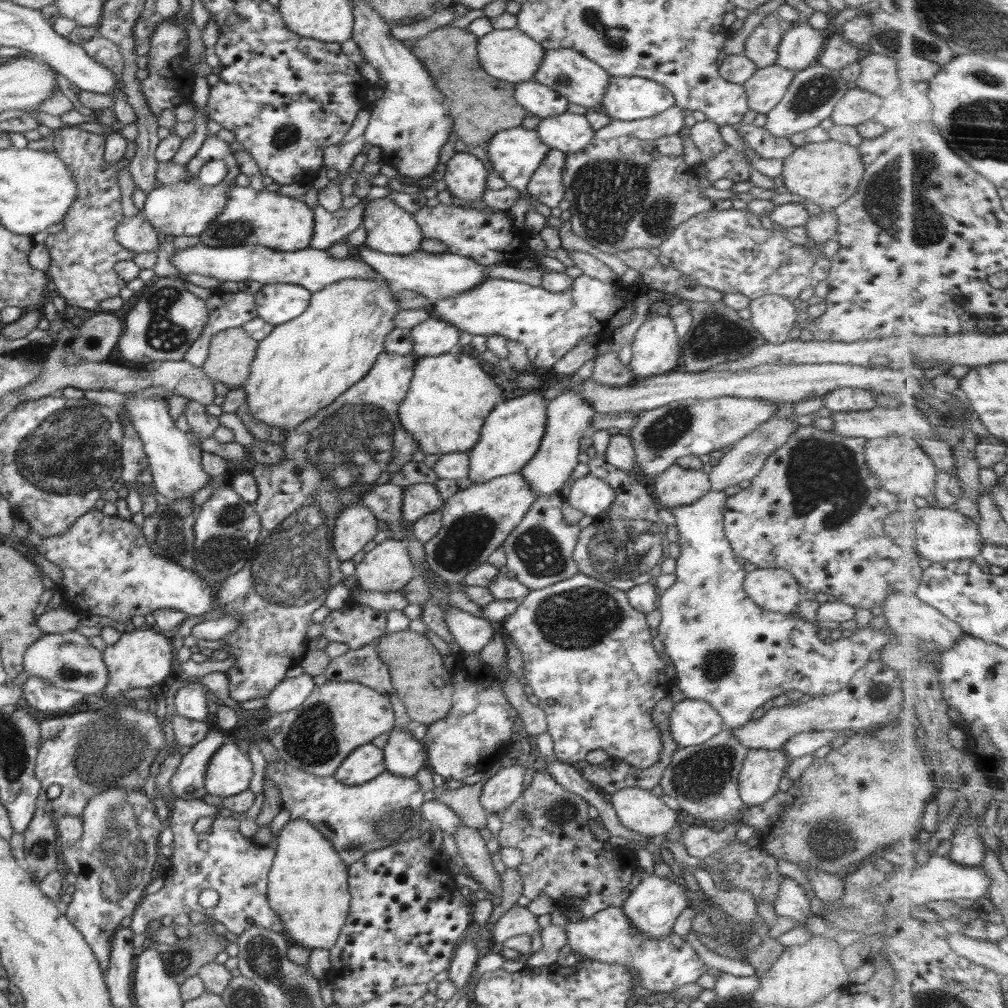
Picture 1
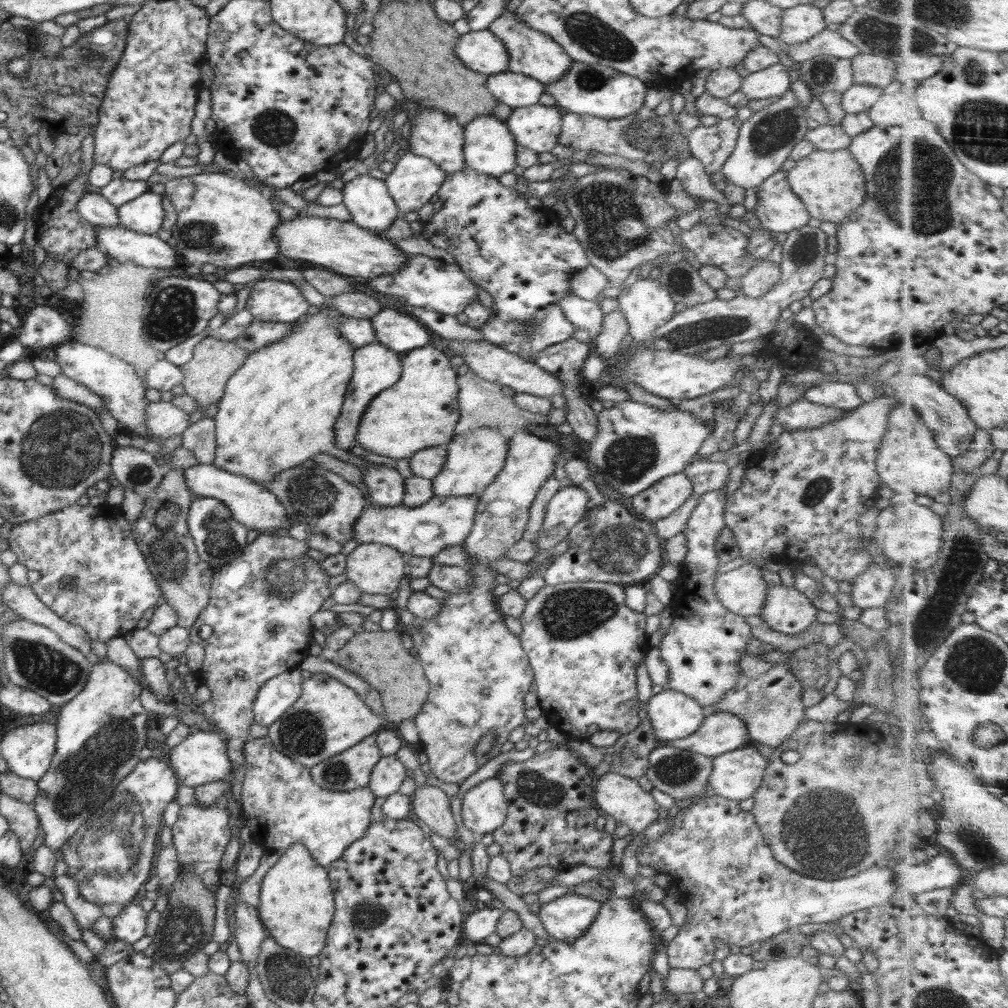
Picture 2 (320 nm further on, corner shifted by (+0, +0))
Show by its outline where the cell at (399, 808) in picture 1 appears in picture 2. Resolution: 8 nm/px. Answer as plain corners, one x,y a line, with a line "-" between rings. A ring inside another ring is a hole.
267,736
248,738
244,743
243,753
245,773
240,790
243,814
240,820
250,829
252,843
262,846
265,850
276,852
279,856
284,855
284,852
294,843
300,843
306,847
320,867
327,868
332,864
331,862
341,858
350,844
360,840
368,830
368,826
372,824
369,822
369,817
376,796
368,785
350,792
324,790
312,780
308,767
276,750

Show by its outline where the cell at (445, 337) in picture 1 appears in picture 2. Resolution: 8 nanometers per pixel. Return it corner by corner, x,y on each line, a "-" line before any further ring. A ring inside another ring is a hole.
389,307
371,318
378,343
398,354
406,354
432,342
432,332
418,319

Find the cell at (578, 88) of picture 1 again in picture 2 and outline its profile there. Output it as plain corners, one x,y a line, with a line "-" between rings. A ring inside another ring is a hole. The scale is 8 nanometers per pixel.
507,6
487,29
505,44
509,54
509,70
512,72
528,75
547,85
556,82
571,69
574,60
560,44
546,34
529,27
514,11
508,10

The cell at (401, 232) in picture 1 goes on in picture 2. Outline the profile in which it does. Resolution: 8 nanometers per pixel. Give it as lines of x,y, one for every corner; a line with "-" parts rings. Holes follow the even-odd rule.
369,173
359,174
353,180
343,183
340,189
352,222
374,234
384,232
396,217
401,216
385,180
376,179

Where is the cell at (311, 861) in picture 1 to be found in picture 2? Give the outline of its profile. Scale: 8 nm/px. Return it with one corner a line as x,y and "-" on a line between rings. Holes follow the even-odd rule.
294,843
266,872
259,897
257,911
271,939
304,957
322,953
335,913
334,897
327,868
320,867
304,845

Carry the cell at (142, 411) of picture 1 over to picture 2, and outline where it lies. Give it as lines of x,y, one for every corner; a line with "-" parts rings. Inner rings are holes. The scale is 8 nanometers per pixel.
69,340
54,347
53,360
60,365
62,375
79,382
84,388
100,396
105,409
118,420
120,427
132,430
142,438
157,440
149,434
145,425
145,410
150,402
146,398
146,384
134,367
104,350
77,341

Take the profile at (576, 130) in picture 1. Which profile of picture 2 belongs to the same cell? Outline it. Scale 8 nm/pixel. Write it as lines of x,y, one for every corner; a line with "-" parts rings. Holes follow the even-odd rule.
539,103
511,110
506,127
514,135
518,145
534,152
548,152
558,144
558,133
562,130
564,111
558,106

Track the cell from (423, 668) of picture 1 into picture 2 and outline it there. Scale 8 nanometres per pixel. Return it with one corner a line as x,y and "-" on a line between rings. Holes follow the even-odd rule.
400,629
362,631
356,633
335,653
330,653
330,659
334,663
357,674
380,693
384,704
384,717
392,726
403,720
413,719
420,706
426,702
431,689
419,660
404,649
402,642

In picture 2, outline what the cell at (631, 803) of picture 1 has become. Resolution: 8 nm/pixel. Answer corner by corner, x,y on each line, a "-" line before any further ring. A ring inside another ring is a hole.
606,773
596,778
594,798
596,805
607,814
612,823
626,824
631,830
632,838
644,833
648,825
658,820
660,806
651,793
644,791
636,779
618,773

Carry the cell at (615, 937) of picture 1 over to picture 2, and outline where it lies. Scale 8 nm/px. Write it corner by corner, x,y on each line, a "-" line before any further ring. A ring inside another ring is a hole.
567,894
542,904
537,915
555,940
571,943
596,920
600,907
596,899

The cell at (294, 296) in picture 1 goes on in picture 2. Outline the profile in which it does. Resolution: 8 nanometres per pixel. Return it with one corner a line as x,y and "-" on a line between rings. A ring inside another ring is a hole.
260,279
254,283
245,308
264,322
284,324
296,321
313,309
297,286
272,279

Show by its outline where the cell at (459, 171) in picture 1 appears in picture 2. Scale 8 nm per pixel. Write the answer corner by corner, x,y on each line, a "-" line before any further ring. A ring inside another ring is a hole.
419,105
419,112
412,118
410,130
409,150
418,156
424,156
435,162
442,170
453,173
462,170
464,160
464,128
458,124
452,115
444,114
436,107

